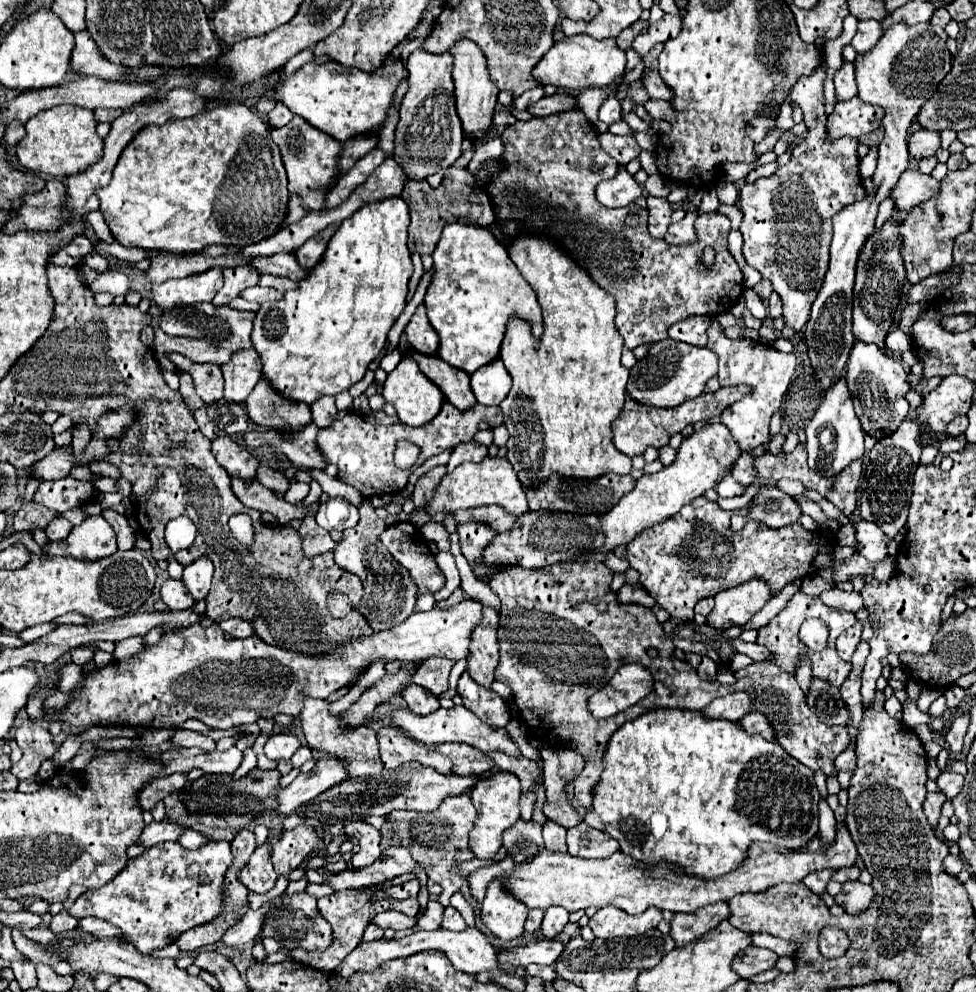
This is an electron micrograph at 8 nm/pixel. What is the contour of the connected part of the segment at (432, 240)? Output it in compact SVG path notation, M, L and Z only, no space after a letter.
M450 168L446 172L440 188L430 188L430 184L426 180L406 182L402 198L410 204L410 216L412 216L410 252L432 254L444 224L460 222L460 224L472 224L472 226L482 226L482 228L488 228L494 224L496 218L494 218L490 200L472 186L474 186L472 174L468 170L458 170L458 168Z

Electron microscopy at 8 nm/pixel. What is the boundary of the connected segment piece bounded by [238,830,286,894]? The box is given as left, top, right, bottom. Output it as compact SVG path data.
M280 830L274 838L268 838L262 846L258 846L254 850L248 866L238 874L244 880L244 884L256 894L268 892L276 882L276 872L272 868L272 850L282 840L284 832L286 830Z

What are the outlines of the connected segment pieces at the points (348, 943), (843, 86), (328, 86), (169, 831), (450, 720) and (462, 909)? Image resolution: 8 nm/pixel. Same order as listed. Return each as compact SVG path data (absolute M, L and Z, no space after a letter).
M386 886L378 888L378 890L368 890L368 888L362 888L362 890L342 890L342 892L336 892L332 896L326 896L326 898L318 898L318 910L322 912L322 916L332 924L332 932L334 932L334 944L326 950L326 952L302 952L300 948L298 950L292 950L292 958L296 962L302 962L306 966L312 966L312 968L318 968L322 972L332 972L342 960L346 954L352 952L352 946L358 946L360 944L360 938L364 934L364 928L366 924L374 918L374 914L382 912L382 910L398 910L406 916L416 916L418 912L418 900L416 898L406 898L406 900L394 900L394 898L382 898L382 900L372 900L372 896L380 890L386 890Z
M842 60L842 66L834 74L834 86L836 86L838 102L856 96L858 90L856 90L856 68L854 68L854 62Z
M388 54L374 72L362 72L358 68L342 66L340 62L326 64L304 64L294 76L284 78L276 92L276 100L284 102L294 114L308 120L318 130L332 138L346 142L354 136L380 134L388 120L396 88L408 78L406 62L394 54Z
M152 822L152 824L144 826L140 844L150 848L150 846L154 846L158 842L166 842L166 840L174 840L176 842L184 830L186 830L184 826L174 824L174 822Z
M452 706L452 708L438 708L430 714L414 714L410 712L410 708L396 708L390 714L390 722L392 726L400 728L402 732L410 734L414 740L418 740L424 746L434 746L434 744L442 744L442 742L464 742L470 744L482 752L492 752L492 750L500 750L506 752L510 756L518 756L520 750L518 746L508 738L504 728L494 728L484 724L472 710L468 710L466 706Z
M457 891L450 899L450 905L454 906L463 916L467 926L475 927L475 914L471 905L465 900L460 891Z

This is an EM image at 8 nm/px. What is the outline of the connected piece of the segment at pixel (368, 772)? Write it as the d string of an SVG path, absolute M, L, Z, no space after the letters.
M304 696L304 706L300 712L300 722L302 722L302 730L306 736L306 742L310 748L316 748L322 752L322 756L338 756L346 760L346 768L348 768L348 776L356 778L356 776L374 776L376 772L382 772L384 768L380 754L378 754L378 738L376 732L368 726L342 726L342 714L332 716L330 714L330 700L320 700L320 698L312 698L312 696Z

